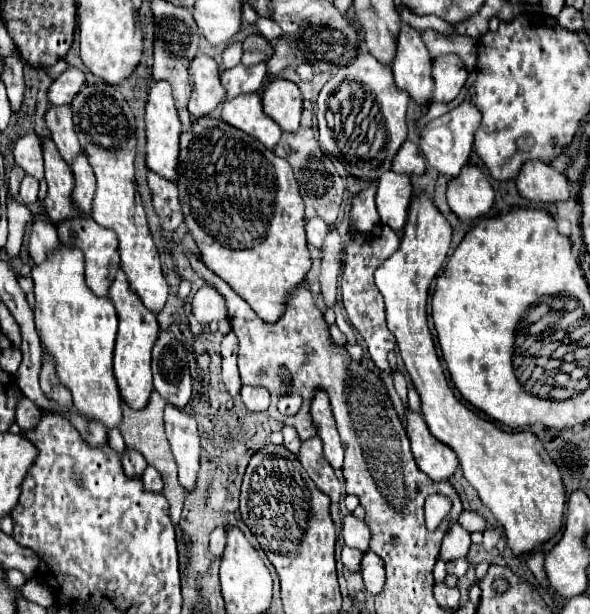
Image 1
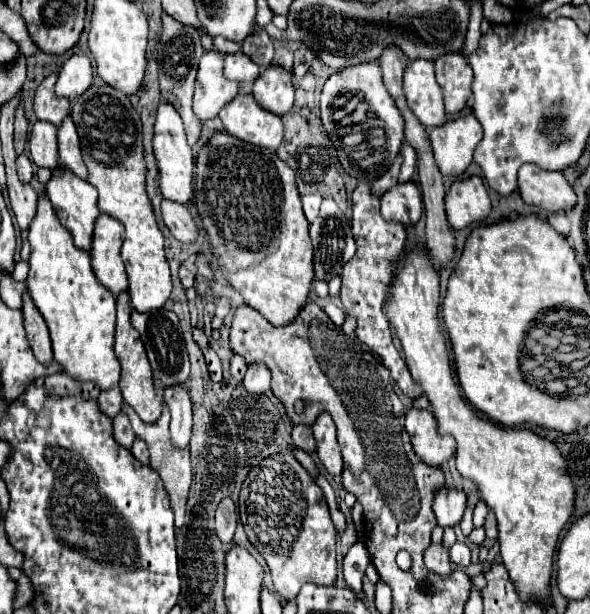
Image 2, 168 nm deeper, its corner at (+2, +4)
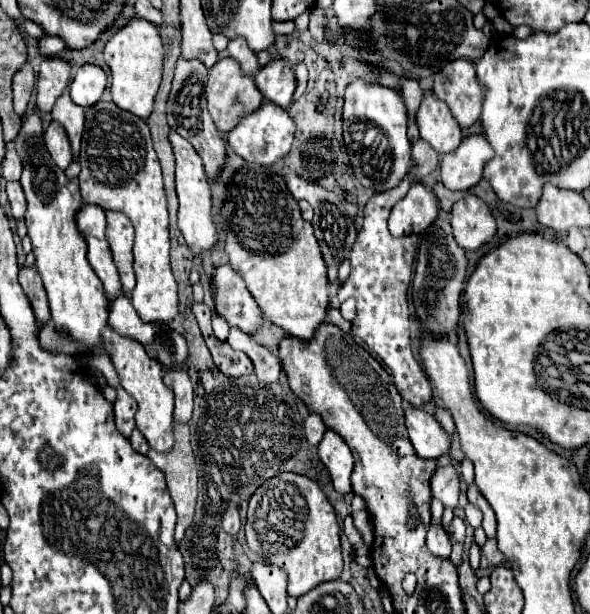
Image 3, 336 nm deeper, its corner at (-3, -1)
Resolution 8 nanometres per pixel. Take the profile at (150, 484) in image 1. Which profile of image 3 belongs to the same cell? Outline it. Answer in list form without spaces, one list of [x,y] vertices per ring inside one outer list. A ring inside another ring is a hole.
[[[134,429],[132,437],[130,437],[130,443],[132,443],[132,447],[134,447],[138,453],[142,453],[142,455],[146,455],[146,453],[148,453],[148,449],[150,449],[148,441],[144,439],[144,435],[142,435],[138,429]]]

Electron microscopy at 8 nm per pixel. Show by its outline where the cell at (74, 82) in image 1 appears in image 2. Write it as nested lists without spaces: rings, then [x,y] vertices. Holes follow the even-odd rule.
[[[75,54],[63,64],[55,86],[55,94],[75,100],[91,86],[91,82],[93,82],[93,66],[89,56]]]

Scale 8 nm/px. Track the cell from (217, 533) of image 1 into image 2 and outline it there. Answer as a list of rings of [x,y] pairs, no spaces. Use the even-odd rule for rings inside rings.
[[[223,498],[217,506],[217,514],[215,514],[215,532],[219,536],[219,540],[223,544],[233,540],[233,532],[235,532],[235,524],[237,524],[237,514],[235,514],[235,504],[231,498]]]

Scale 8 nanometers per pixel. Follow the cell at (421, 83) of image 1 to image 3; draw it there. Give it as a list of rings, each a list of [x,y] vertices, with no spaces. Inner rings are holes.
[[[432,89],[424,91],[416,121],[420,137],[440,155],[454,151],[462,141],[462,129],[452,117],[452,111],[448,111],[448,105],[442,99],[432,95]]]

